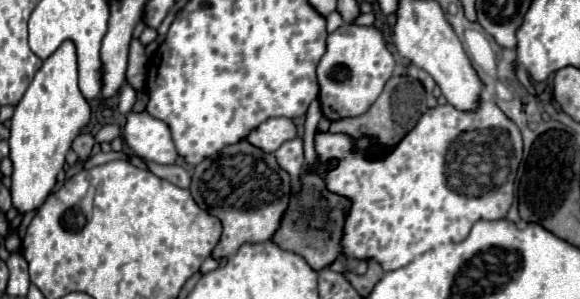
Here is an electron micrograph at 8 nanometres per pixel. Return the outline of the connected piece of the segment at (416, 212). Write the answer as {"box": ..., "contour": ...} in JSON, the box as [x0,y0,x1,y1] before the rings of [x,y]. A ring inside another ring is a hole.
{"box":[315,101,523,271],"contour":[[[479,101],[473,111],[459,111],[455,107],[447,105],[437,105],[433,109],[427,109],[419,123],[399,141],[399,147],[393,147],[391,151],[385,153],[371,153],[371,147],[367,147],[367,139],[351,139],[349,135],[335,135],[329,131],[317,131],[315,133],[315,151],[317,151],[317,175],[327,183],[327,189],[335,195],[341,195],[351,201],[351,209],[345,215],[345,225],[343,225],[343,239],[341,239],[341,259],[345,261],[371,261],[375,259],[383,271],[395,271],[399,267],[409,265],[417,255],[435,249],[441,243],[453,243],[453,241],[463,241],[471,227],[479,219],[503,219],[513,203],[513,187],[515,187],[515,167],[511,159],[515,157],[513,153],[523,153],[523,141],[519,127],[491,101]],[[329,161],[337,161],[335,167],[329,167]]]}

